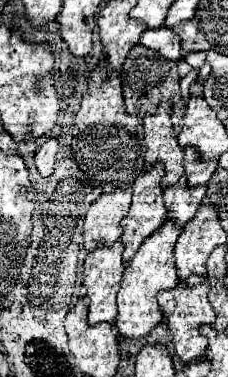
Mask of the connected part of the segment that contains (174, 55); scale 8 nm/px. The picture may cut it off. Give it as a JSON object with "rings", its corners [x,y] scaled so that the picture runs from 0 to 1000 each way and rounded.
{"rings":[[[684,74],[684,80],[640,80],[623,95],[614,95],[614,117],[658,127],[658,133],[684,133],[693,143],[711,143],[719,154],[737,159],[798,159],[807,154],[807,138],[798,138],[798,122],[789,122],[789,101],[763,80],[746,74]]]}

